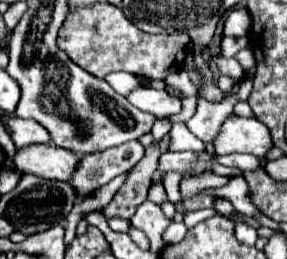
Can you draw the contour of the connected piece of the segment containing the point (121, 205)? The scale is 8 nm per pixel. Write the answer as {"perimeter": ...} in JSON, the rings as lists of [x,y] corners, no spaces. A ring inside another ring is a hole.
{"perimeter":[[[165,135],[157,145],[151,145],[145,150],[144,157],[127,174],[127,180],[113,196],[111,204],[103,210],[107,218],[123,216],[131,218],[143,201],[147,199],[151,177],[157,170],[158,160],[164,152],[168,151],[170,137]]]}

